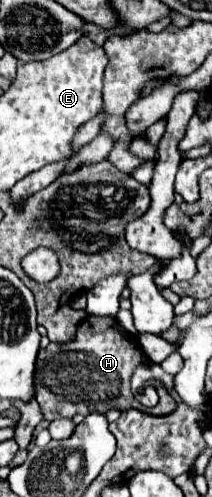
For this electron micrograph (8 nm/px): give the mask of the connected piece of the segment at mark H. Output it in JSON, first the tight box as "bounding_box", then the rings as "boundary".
{"bounding_box":[35,316,163,420],"boundary":[[[87,316],[79,322],[75,338],[65,344],[49,344],[41,348],[35,364],[35,398],[41,406],[45,420],[73,418],[75,414],[101,412],[111,408],[129,410],[137,408],[155,416],[163,414],[163,406],[147,408],[135,400],[129,382],[137,366],[147,362],[135,336],[123,330],[115,318]]]}

